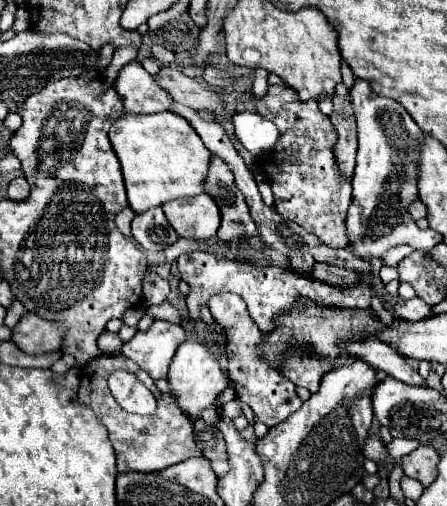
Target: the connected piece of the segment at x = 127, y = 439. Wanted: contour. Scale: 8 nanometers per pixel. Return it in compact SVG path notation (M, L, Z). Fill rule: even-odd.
M101 355L93 361L89 361L83 369L81 369L81 387L79 387L79 401L85 403L87 407L91 407L97 415L97 419L107 427L109 431L109 441L115 449L117 455L117 471L119 473L127 473L127 471L137 471L137 473L153 473L153 471L161 471L169 465L181 463L185 459L191 457L199 457L201 451L197 449L195 441L193 441L193 421L181 411L177 409L177 405L169 403L163 399L163 395L155 389L153 379L131 359L127 357L113 357L113 355ZM125 369L129 373L133 373L157 399L157 413L153 413L151 417L141 417L141 415L133 415L127 413L119 407L119 403L115 401L115 397L111 395L109 387L107 387L107 379L113 371Z

